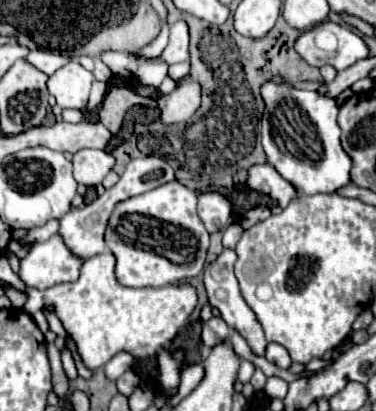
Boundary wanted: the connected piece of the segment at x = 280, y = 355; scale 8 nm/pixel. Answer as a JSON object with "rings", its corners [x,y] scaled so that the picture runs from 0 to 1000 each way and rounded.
{"rings":[[[715,835],[710,839],[710,864],[705,869],[710,869],[710,878],[731,883],[747,898],[769,898],[769,888],[774,888],[774,869],[763,864],[763,849],[742,844],[737,835]]]}

